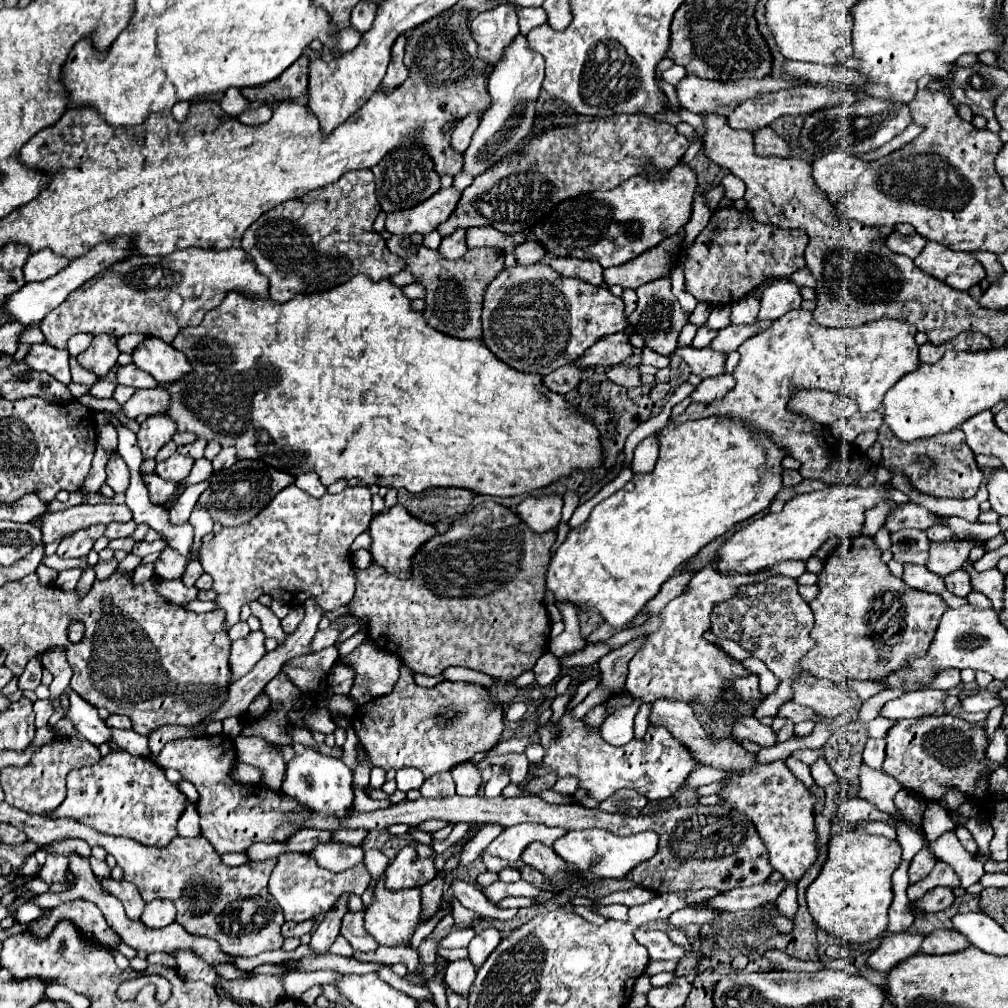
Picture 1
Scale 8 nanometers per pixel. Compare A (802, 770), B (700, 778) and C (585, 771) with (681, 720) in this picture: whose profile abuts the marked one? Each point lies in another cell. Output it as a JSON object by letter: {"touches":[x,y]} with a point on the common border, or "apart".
{"A":{"touches":[796,776]},"B":{"touches":[716,768]},"C":{"touches":[676,740]}}

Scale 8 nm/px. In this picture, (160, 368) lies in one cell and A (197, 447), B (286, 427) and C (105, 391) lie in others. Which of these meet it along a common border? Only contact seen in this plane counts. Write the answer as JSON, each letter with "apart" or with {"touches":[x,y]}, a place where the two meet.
{"A":"apart","B":{"touches":[183,374]},"C":"apart"}

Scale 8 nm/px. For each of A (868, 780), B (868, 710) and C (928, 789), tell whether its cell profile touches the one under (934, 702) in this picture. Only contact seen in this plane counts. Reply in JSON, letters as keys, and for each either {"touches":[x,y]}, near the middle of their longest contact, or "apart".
{"A":"apart","B":{"touches":[891,699]},"C":{"touches":[919,717]}}

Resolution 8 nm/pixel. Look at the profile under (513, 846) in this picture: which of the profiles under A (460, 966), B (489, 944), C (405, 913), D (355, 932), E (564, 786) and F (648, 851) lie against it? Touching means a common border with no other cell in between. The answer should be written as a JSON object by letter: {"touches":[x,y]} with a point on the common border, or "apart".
{"A":"apart","B":"apart","C":"apart","D":"apart","E":"apart","F":{"touches":[558,838]}}

